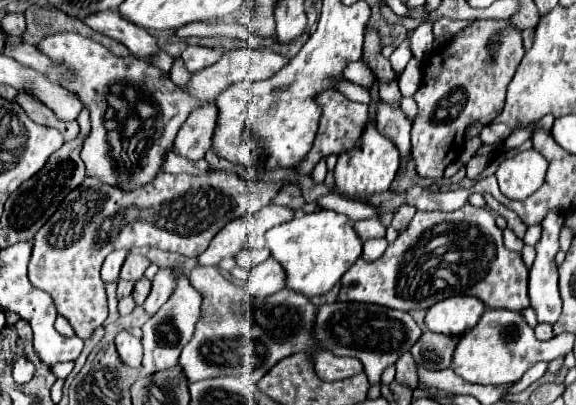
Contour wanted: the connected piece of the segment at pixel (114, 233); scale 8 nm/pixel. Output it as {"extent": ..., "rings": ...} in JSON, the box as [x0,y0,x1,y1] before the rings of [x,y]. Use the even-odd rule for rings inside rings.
{"extent":[29,170,291,338],"rings":[[[211,170],[207,176],[183,176],[183,174],[175,176],[175,174],[169,174],[169,172],[159,172],[159,174],[155,176],[155,180],[151,180],[151,184],[145,184],[143,188],[135,188],[135,190],[131,190],[131,192],[123,192],[123,188],[115,188],[115,186],[111,186],[111,184],[103,184],[101,178],[87,176],[79,188],[71,190],[71,192],[65,196],[65,200],[63,200],[63,202],[59,204],[59,208],[55,210],[55,214],[53,214],[53,216],[41,226],[41,230],[35,234],[35,238],[33,238],[33,256],[31,256],[31,262],[29,262],[29,280],[31,280],[31,284],[33,284],[35,288],[47,292],[47,294],[53,298],[55,308],[57,308],[57,314],[61,314],[61,316],[65,316],[65,318],[69,320],[69,324],[73,326],[73,330],[75,330],[75,334],[77,334],[79,338],[89,338],[89,336],[93,334],[93,330],[95,330],[97,326],[101,326],[101,324],[105,322],[105,318],[107,318],[107,294],[105,294],[103,278],[99,276],[99,268],[101,268],[103,260],[105,260],[113,250],[117,250],[117,248],[133,250],[133,248],[137,248],[137,246],[155,246],[155,248],[161,248],[161,250],[171,250],[171,252],[179,252],[179,254],[189,256],[189,258],[197,258],[199,254],[203,254],[203,252],[207,250],[209,242],[215,238],[215,234],[217,234],[223,226],[227,226],[231,220],[235,220],[235,218],[239,218],[239,216],[245,216],[245,214],[249,212],[249,208],[251,208],[251,212],[257,212],[257,210],[269,206],[271,200],[279,194],[279,190],[283,190],[283,188],[289,186],[289,184],[291,184],[291,180],[273,180],[273,182],[243,180],[243,178],[237,176],[235,172],[225,172],[225,170]]]}

